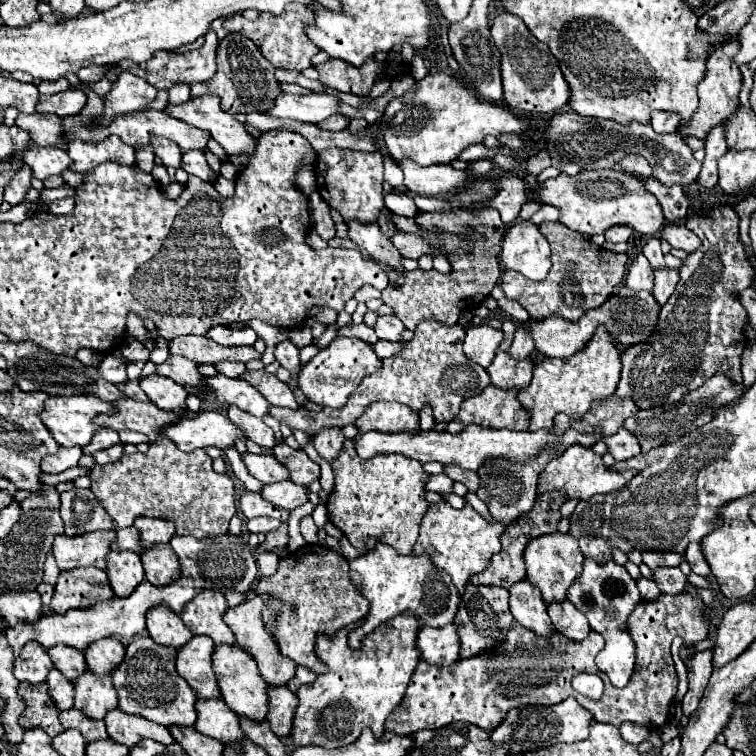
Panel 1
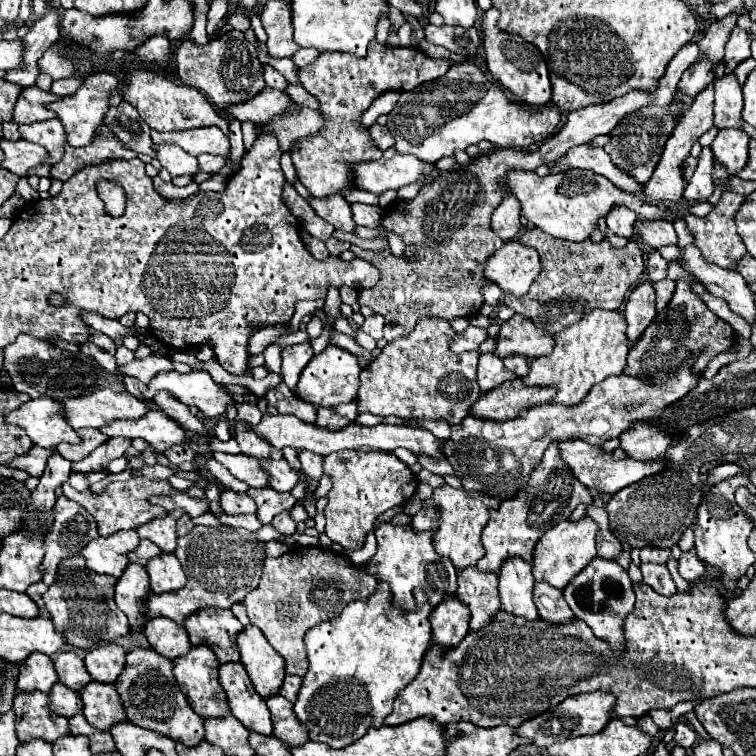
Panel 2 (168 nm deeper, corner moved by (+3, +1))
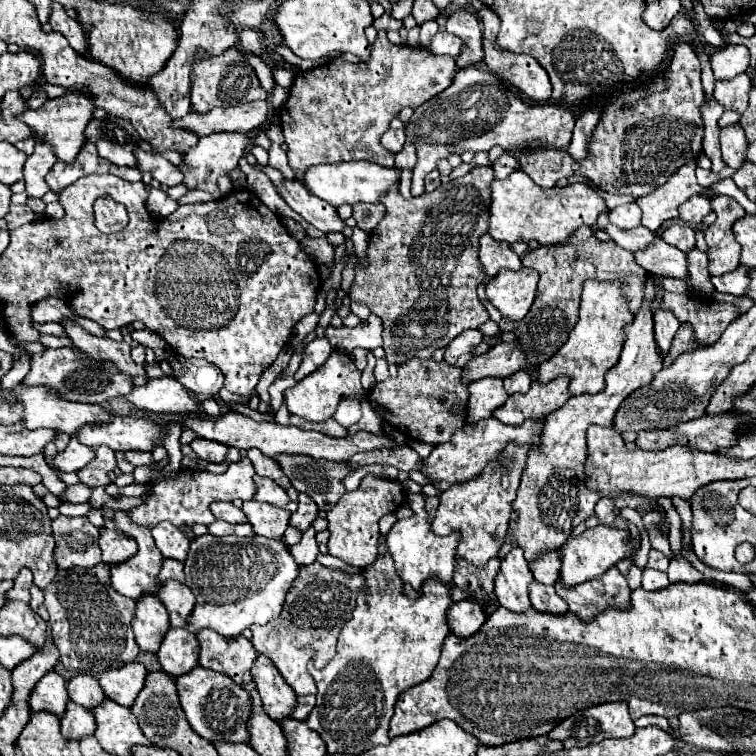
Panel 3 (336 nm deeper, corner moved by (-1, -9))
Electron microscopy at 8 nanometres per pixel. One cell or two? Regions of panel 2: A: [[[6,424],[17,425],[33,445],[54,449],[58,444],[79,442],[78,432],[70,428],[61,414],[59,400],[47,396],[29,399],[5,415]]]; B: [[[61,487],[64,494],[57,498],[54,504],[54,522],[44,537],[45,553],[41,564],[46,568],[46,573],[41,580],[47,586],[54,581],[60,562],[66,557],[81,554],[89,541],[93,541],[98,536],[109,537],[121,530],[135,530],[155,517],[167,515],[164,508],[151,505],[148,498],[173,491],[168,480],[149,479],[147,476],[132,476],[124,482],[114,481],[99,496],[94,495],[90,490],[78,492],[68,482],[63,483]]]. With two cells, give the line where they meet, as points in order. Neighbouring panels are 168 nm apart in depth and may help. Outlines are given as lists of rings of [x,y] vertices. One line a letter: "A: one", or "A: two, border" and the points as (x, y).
A: one
B: two, border (63, 494), (76, 500), (93, 517), (99, 535)

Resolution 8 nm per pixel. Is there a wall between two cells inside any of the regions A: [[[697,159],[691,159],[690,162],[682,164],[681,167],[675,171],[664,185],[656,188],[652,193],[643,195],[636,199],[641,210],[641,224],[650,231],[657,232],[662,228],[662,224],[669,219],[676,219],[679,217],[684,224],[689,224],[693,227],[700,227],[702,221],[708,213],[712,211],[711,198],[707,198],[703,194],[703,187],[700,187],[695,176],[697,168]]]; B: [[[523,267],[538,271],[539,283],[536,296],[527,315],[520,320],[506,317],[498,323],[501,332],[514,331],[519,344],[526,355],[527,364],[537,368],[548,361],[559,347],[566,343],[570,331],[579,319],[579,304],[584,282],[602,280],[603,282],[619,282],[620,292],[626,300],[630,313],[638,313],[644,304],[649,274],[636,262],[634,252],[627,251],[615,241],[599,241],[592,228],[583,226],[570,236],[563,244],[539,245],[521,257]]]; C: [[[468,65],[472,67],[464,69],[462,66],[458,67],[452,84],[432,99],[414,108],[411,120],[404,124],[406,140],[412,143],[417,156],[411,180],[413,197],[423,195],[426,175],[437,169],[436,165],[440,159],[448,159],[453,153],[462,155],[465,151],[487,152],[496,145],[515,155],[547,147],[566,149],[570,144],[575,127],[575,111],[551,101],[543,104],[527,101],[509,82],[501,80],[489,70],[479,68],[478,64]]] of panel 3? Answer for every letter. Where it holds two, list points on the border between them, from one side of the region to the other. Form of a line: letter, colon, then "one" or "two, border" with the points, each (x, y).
A: two, border (702, 192), (692, 194), (677, 209), (679, 216)
B: one
C: one

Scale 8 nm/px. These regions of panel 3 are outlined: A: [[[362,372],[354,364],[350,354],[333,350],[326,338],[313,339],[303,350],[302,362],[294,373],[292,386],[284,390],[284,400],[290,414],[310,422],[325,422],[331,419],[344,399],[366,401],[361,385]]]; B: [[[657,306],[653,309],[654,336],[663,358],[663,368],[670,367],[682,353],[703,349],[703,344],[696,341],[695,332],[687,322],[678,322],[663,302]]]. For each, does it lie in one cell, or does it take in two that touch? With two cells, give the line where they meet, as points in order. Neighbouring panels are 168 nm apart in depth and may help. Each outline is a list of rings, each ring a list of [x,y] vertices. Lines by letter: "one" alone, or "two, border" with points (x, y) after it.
A: two, border (332, 349), (320, 366), (304, 378), (292, 383)
B: two, border (681, 322), (673, 335), (666, 354), (662, 357)

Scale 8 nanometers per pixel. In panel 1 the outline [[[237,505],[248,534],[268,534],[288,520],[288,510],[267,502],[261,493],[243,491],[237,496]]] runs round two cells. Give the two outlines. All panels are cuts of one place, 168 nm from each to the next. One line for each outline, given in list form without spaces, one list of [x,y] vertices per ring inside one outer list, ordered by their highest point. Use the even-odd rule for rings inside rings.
[[[243,491],[237,496],[237,505],[244,520],[257,516],[270,516],[284,523],[288,520],[288,510],[267,502],[261,493]]]
[[[257,516],[252,519],[245,520],[245,529],[247,533],[254,533],[258,535],[260,532],[268,534],[272,530],[278,529],[284,522],[280,522],[277,519],[273,519],[270,516]]]

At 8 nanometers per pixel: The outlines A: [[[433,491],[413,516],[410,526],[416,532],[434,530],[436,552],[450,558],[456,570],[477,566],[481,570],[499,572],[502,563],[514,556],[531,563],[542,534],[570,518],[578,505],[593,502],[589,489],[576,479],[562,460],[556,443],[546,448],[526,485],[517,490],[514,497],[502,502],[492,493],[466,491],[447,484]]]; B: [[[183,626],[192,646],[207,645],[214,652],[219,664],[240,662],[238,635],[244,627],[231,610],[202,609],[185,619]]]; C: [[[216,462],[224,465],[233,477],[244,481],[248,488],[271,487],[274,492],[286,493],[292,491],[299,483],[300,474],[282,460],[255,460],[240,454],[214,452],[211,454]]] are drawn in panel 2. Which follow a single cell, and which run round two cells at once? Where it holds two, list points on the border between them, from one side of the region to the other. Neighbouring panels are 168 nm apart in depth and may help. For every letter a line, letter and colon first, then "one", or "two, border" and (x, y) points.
A: two, border (501, 502), (489, 514), (482, 529), (481, 545), (484, 554), (477, 561), (477, 565)
B: one
C: two, border (261, 460), (258, 466), (267, 476), (267, 485)

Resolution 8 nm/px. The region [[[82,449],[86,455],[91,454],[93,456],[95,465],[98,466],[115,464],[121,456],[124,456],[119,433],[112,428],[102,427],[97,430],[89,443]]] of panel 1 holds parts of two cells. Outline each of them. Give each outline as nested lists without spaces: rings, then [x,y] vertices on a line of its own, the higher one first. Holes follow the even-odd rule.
[[[102,427],[100,430],[97,430],[89,443],[82,449],[86,455],[93,455],[101,450],[107,451],[118,443],[120,443],[119,433],[116,430],[112,430],[112,428]]]
[[[118,443],[107,451],[101,450],[92,456],[93,459],[95,459],[95,465],[104,466],[106,464],[115,464],[115,462],[120,460],[121,456],[124,456],[122,452],[122,444]]]

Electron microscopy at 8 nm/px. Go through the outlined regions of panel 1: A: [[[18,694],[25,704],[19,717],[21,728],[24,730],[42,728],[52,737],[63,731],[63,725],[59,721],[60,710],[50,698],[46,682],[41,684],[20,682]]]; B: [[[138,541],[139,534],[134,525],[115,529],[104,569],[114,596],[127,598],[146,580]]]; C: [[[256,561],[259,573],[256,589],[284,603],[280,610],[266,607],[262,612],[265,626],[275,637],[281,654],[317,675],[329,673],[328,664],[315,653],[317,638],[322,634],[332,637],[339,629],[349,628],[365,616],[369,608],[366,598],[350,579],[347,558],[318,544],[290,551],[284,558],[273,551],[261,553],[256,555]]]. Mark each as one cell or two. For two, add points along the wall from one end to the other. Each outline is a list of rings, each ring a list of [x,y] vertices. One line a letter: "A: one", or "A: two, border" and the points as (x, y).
A: one
B: two, border (110, 551), (133, 549), (139, 552)
C: two, border (280, 558), (273, 575), (259, 577)

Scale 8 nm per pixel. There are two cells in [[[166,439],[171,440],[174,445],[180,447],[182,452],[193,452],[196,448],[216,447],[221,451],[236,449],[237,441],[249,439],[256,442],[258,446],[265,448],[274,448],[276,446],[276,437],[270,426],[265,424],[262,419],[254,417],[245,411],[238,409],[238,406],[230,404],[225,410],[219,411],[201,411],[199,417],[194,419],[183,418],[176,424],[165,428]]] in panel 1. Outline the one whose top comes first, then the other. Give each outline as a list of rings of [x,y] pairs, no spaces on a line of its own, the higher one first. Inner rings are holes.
[[[233,404],[226,406],[225,411],[232,422],[237,423],[241,426],[241,429],[245,430],[246,439],[253,440],[258,446],[268,449],[273,449],[276,446],[276,437],[273,430],[262,419],[238,409],[238,406]]]
[[[225,410],[201,411],[194,419],[183,418],[165,428],[166,439],[180,447],[182,452],[193,452],[196,448],[216,447],[221,451],[236,449],[237,441],[246,439],[245,430],[232,422]]]

